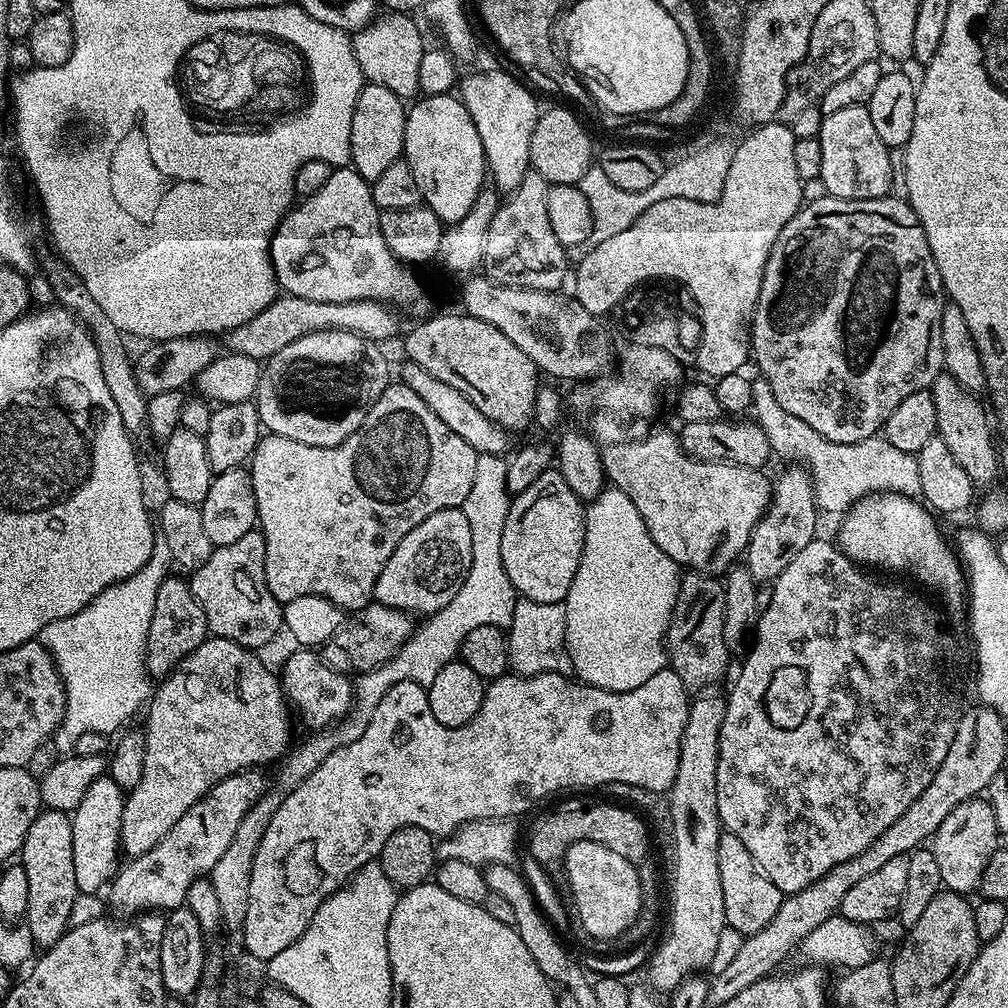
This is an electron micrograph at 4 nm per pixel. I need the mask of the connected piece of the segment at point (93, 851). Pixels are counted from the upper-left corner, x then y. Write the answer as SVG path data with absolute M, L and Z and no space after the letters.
M105 774L90 782L90 788L83 795L82 802L78 802L75 812L71 813L74 830L74 878L81 893L99 893L113 879L112 844L114 848L114 842L120 838L125 799L126 794L120 789L118 782Z

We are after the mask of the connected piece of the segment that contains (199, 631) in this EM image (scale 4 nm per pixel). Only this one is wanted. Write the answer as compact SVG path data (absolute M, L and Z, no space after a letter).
M175 574L165 576L162 586L158 586L158 598L154 598L154 614L148 618L148 637L142 649L149 677L169 676L209 636L206 614L202 614L202 606L198 606L188 580L179 580Z

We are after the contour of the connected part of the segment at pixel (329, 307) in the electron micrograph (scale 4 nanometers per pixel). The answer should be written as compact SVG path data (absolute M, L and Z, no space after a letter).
M287 294L277 295L266 310L254 314L250 322L242 322L242 326L234 326L223 333L222 344L229 353L246 355L261 362L266 362L278 350L290 346L290 342L298 342L306 334L314 334L318 330L350 330L367 340L385 342L396 332L396 316L391 307L378 300L355 300L354 302L310 302L301 296Z

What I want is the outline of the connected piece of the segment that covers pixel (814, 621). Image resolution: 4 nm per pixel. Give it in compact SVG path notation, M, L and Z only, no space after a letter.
M823 538L811 540L771 585L770 607L761 612L756 639L743 657L744 665L732 689L726 692L716 775L720 823L750 850L750 858L754 858L781 894L798 892L818 882L840 862L862 854L884 831L894 826L926 786L930 786L938 766L942 766L942 758L946 758L946 750L950 750L950 742L954 742L954 730L958 730L962 707L944 665L948 660L948 636L940 625L939 614L910 589L900 584L883 584L867 574L872 575L854 563L833 541L831 544Z

